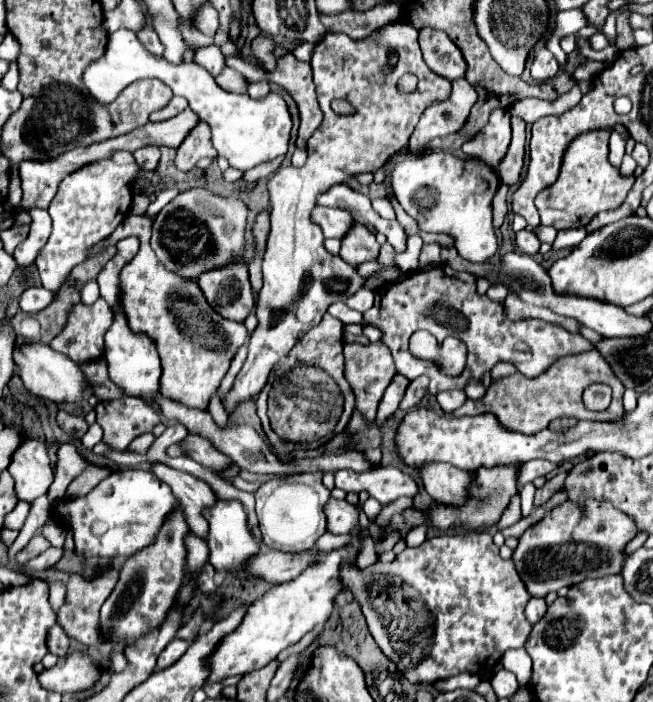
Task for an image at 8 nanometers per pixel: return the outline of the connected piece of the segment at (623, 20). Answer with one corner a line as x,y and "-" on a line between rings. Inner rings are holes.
624,12
624,14
618,16
618,24
616,24
616,32
618,32
616,46
618,46
618,50
624,50
624,48
634,46
632,30
630,30
630,26
628,26
628,16
630,16
630,12

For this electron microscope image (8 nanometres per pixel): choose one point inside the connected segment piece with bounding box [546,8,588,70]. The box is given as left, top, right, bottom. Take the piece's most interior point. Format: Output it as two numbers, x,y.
569,22

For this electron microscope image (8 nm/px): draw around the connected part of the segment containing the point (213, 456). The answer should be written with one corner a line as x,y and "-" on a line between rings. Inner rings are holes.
188,434
184,440
180,440
180,448
188,458
196,460
202,466
210,466
216,472
230,466
230,458
212,448
212,444
206,438
200,438
200,434

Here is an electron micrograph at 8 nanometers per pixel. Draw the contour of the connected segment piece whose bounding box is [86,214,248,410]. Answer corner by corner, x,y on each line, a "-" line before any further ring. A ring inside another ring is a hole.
128,214
128,218
124,218
124,222
120,222
108,238
88,248
86,258
98,256
106,246
116,244
118,238
140,238
140,252
120,272
120,304
130,328
134,332
146,332
158,348
162,362
160,394
184,406
206,410
208,400
228,372
236,350
246,342
248,330
242,322
220,318
220,314
204,302
202,290
194,278
180,278
178,274
172,274
156,258
150,248
152,222
154,220
146,214

